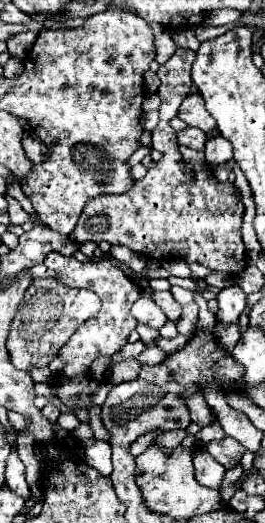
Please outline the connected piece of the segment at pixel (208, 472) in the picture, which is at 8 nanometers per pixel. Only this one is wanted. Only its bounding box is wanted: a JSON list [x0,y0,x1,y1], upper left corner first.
[193,449,225,490]

